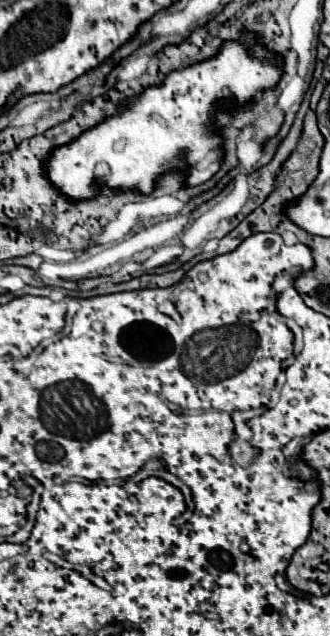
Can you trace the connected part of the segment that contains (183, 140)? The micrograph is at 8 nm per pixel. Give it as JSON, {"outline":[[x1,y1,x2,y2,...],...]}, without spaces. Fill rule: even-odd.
{"outline":[[243,32,243,36,241,36,239,40,225,40,215,56,211,56,211,58,207,58,207,60,201,60,199,64,193,64,193,66,187,66,187,68,171,70,171,72,165,76,165,80,163,80,161,84,147,86,139,96,133,96,133,98,129,98,129,100,123,100,123,108,121,108,121,110,117,110,115,114,103,118,103,120,101,120,99,124,95,124,93,128,83,130,83,132,81,132,77,138,73,138,71,142,67,142,67,144,63,144,63,146,55,146,55,148,47,154,47,158,43,160,45,176,47,176,49,184,55,188,55,192,61,194,61,196,67,196,69,202,93,200,93,198,99,196,101,188,111,188,111,190,115,190,115,192,139,192,139,194,145,194,145,196,147,196,147,194,153,194,155,184,157,184,157,178,163,176,163,174,167,174,167,172,173,172,173,170,179,170,179,172,185,174,185,186,187,186,187,188,199,186,199,184,211,180,211,178,219,172,219,168,221,168,221,164,223,164,223,138,221,138,221,128,217,126,217,120,219,120,223,114,231,116,237,108,245,108,247,104,251,104,251,102,253,102,259,94,263,94,265,90,275,88,277,82,281,80,281,74,283,74,283,56,277,54,277,52,273,52,273,50,269,50,265,44,257,44,257,42,255,42,255,34],[229,96,233,98,233,102,227,104,227,98,229,98],[219,102,225,102,225,108,223,108,223,110,217,108]]}

